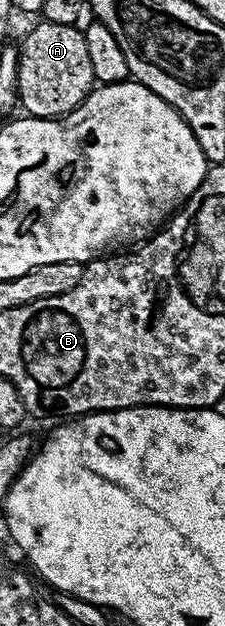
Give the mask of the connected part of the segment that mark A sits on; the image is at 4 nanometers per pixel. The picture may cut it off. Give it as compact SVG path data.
M39 21L39 24L24 37L23 44L18 44L17 50L19 101L22 110L27 110L24 112L28 116L36 119L58 119L68 115L96 86L85 37L78 26Z

